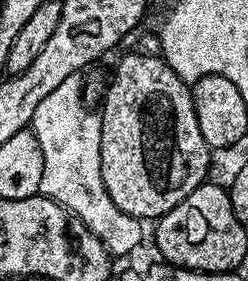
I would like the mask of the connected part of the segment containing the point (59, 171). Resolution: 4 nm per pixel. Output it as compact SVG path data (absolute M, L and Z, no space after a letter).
M77 72L71 77L67 77L58 88L53 89L36 106L35 113L32 115L30 128L33 137L40 143L40 148L43 149L44 167L43 179L40 181L39 193L48 196L56 203L63 204L73 215L77 215L85 225L97 237L115 257L120 255L129 255L141 243L141 227L142 220L136 219L123 213L121 209L113 201L110 194L107 193L106 186L103 185L102 179L102 121L100 114L93 110L84 99L84 76Z

